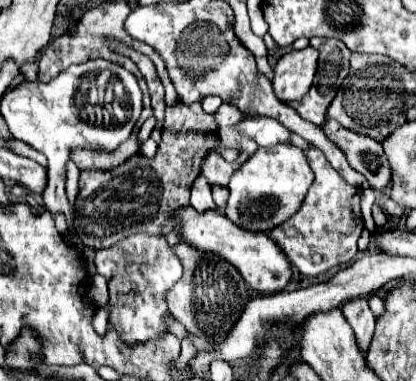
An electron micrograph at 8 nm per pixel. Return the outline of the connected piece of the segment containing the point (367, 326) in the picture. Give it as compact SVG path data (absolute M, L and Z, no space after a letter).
M345 303L341 311L343 311L347 323L351 323L353 331L357 335L357 343L365 353L369 349L373 329L375 329L375 315L369 309L369 303Z

